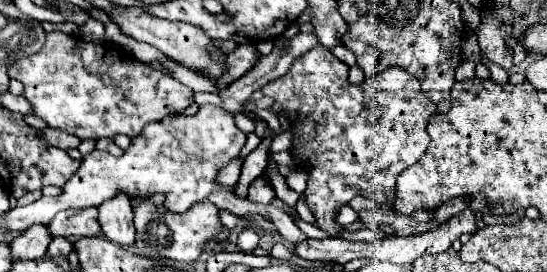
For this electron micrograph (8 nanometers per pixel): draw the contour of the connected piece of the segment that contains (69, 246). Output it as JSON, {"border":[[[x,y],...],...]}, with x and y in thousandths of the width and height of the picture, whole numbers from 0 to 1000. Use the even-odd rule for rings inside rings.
{"border":[[[102,868],[102,875],[95,875],[84,934],[88,934],[88,941],[124,941],[132,919],[135,919],[135,897],[132,897],[124,875]]]}

